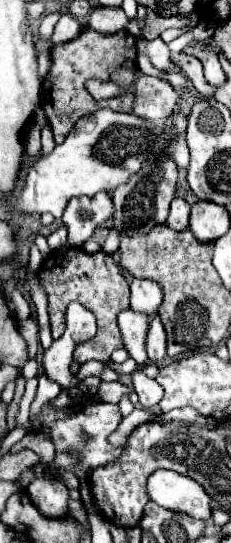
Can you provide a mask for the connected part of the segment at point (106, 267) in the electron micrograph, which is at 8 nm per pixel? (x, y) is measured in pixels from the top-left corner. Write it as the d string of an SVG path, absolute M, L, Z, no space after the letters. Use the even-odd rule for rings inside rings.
M66 248L66 250L54 250L46 256L38 280L48 296L48 314L50 314L50 330L52 338L58 338L64 332L64 310L68 302L80 302L84 308L88 308L98 322L98 334L91 340L77 345L73 358L78 364L84 364L88 360L108 362L110 354L116 348L124 348L116 316L122 310L130 308L130 288L128 280L122 276L120 266L116 264L111 256L99 251L96 254L86 254L80 248ZM48 266L54 266L48 270Z

